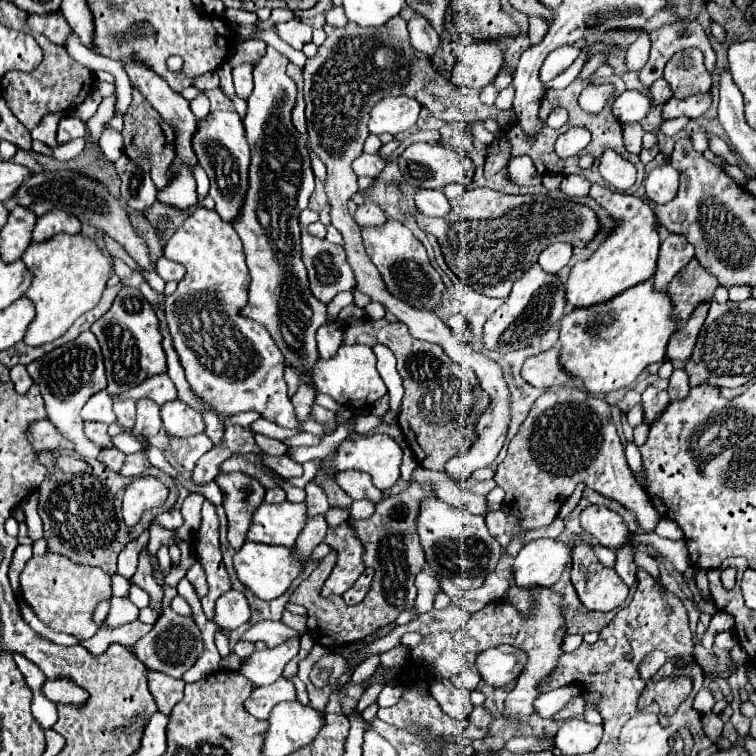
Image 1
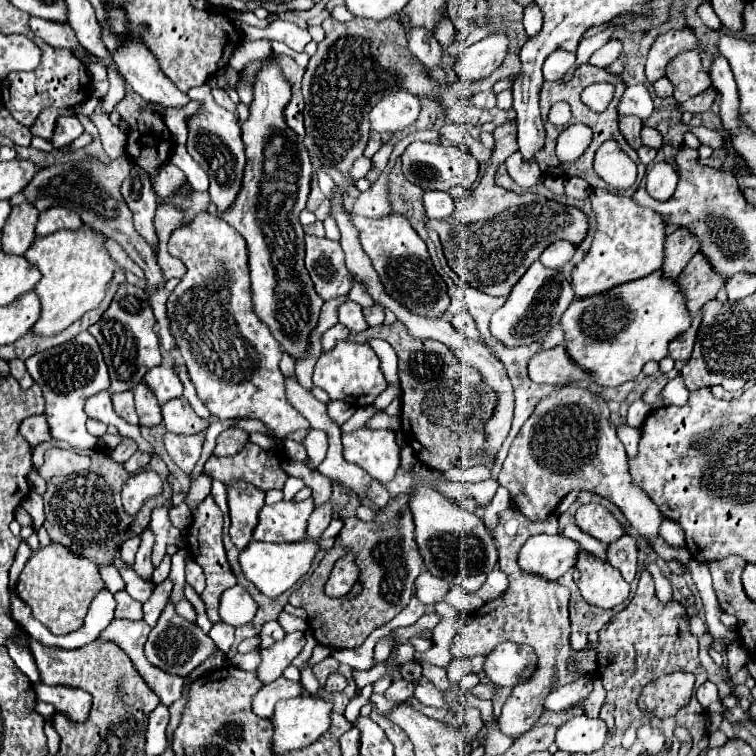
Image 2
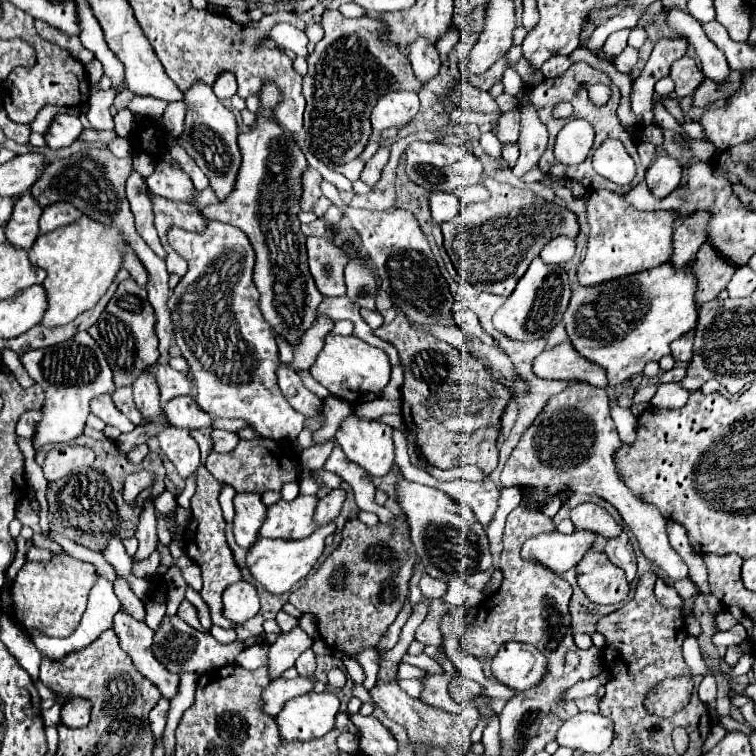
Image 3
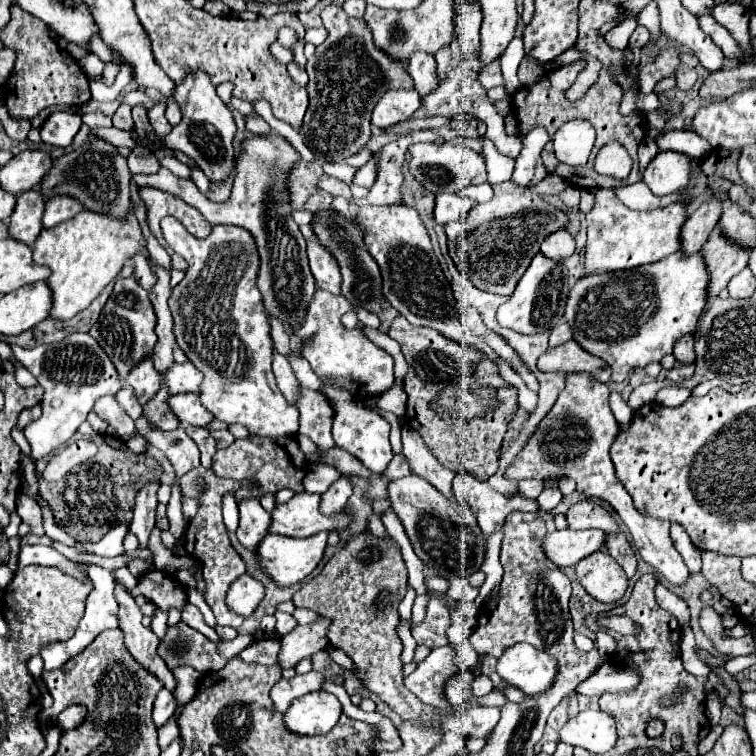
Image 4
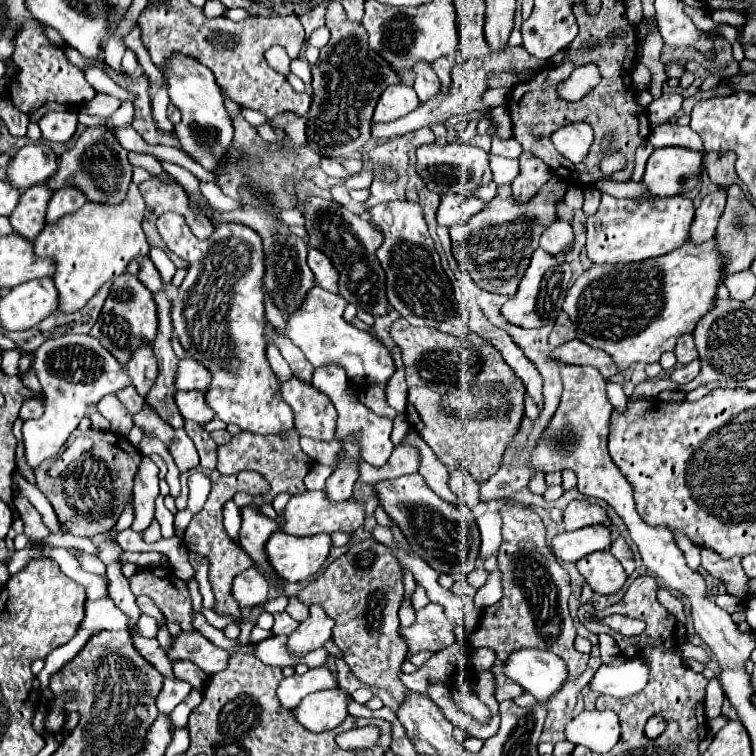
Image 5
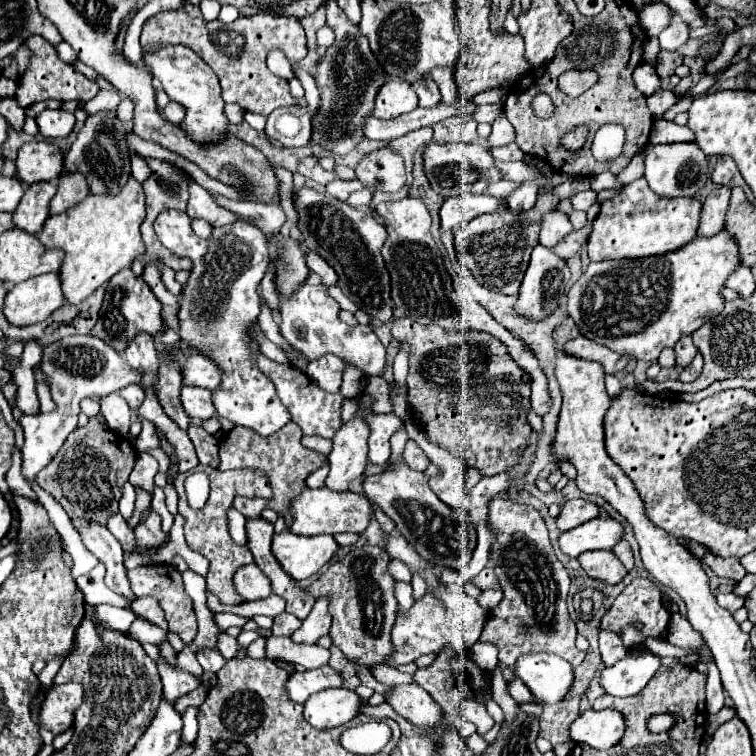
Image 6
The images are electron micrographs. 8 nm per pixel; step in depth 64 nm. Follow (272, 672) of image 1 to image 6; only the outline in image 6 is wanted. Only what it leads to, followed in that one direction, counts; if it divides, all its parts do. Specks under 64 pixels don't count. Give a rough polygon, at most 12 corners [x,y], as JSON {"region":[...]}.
{"region":[[320,596],[292,634],[294,642],[314,644],[332,626],[328,596]]}

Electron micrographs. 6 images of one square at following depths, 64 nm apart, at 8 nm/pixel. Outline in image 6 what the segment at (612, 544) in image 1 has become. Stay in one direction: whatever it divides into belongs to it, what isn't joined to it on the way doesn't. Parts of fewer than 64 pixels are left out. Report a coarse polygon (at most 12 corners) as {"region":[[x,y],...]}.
{"region":[[568,500],[556,518],[560,532],[596,518],[594,502]]}

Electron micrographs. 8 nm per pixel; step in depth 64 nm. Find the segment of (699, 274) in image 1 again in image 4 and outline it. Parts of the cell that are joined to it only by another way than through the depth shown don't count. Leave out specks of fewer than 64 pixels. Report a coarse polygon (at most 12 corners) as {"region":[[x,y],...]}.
{"region":[[716,226],[702,248],[718,296],[748,266],[742,248]]}

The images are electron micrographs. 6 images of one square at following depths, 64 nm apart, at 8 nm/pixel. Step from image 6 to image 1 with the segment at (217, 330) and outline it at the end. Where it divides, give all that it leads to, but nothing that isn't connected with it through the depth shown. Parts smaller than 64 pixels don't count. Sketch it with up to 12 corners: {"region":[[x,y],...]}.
{"region":[[198,208],[164,256],[164,312],[192,390],[218,416],[298,420],[284,356],[240,314],[242,240]]}

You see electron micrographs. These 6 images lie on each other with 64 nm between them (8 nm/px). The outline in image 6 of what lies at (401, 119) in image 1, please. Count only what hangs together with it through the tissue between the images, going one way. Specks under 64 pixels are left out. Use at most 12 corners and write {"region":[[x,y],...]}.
{"region":[[388,80],[376,94],[374,116],[396,118],[418,106],[408,82]]}

